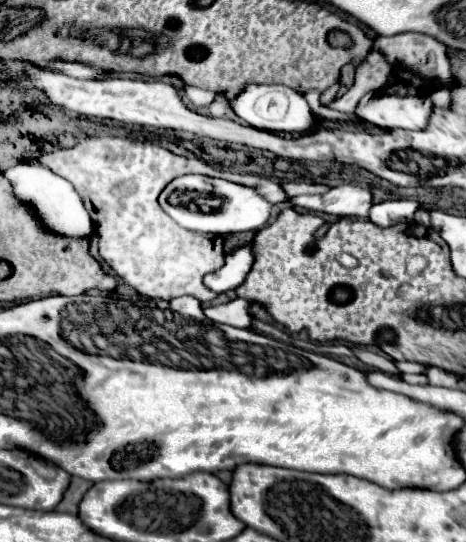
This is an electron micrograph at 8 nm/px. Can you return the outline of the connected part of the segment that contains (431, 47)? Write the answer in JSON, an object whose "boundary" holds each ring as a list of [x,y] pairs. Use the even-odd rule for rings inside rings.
{"boundary":[[[402,33],[392,37],[378,37],[374,49],[380,51],[388,63],[406,67],[422,77],[438,77],[450,81],[450,63],[446,57],[446,45],[434,37],[422,33]]]}

